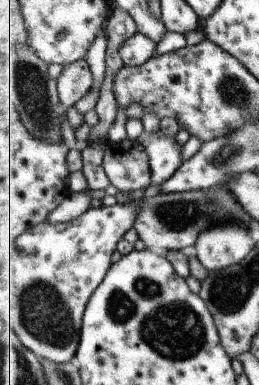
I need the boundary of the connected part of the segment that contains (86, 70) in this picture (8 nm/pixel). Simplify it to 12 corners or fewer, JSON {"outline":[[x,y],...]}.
{"outline":[[87,59],[63,68],[56,79],[71,108],[93,88]]}

